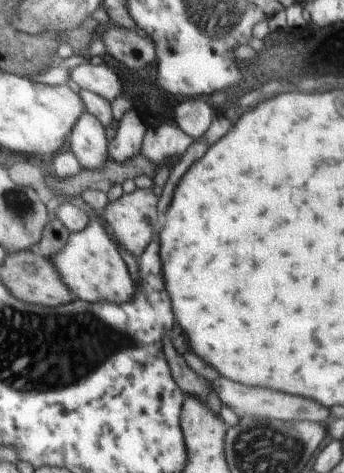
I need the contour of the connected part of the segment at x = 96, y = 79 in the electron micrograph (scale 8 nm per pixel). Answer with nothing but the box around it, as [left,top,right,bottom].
[70,64,124,102]

